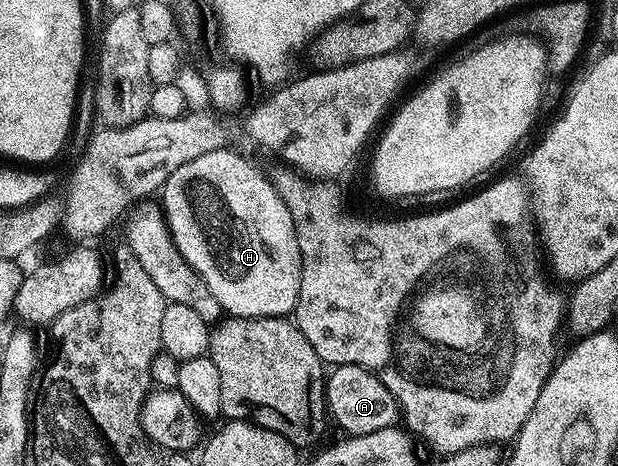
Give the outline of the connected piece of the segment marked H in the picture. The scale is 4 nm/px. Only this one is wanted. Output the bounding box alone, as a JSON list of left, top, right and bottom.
[162,147,300,317]

